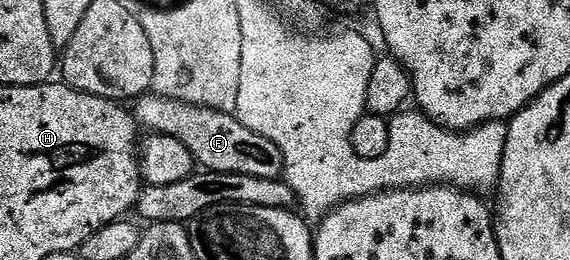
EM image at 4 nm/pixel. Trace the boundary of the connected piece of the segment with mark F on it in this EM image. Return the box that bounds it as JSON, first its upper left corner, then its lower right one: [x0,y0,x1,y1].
[133,93,283,179]

